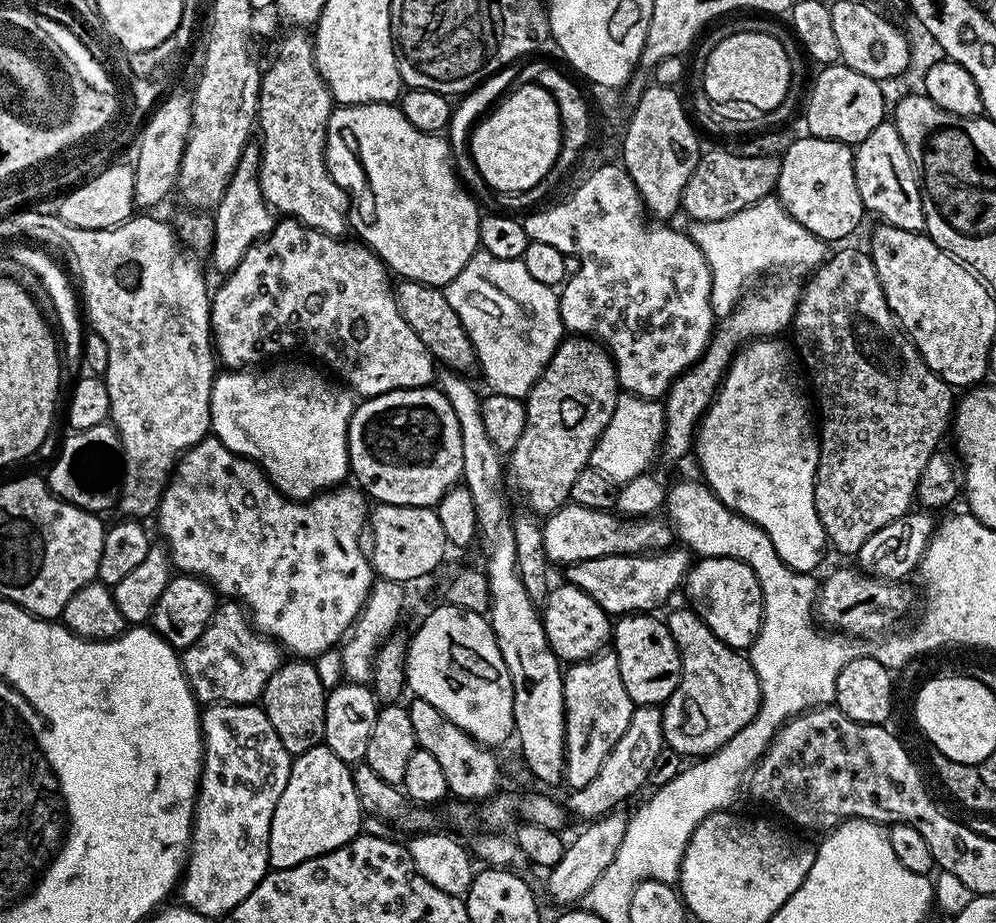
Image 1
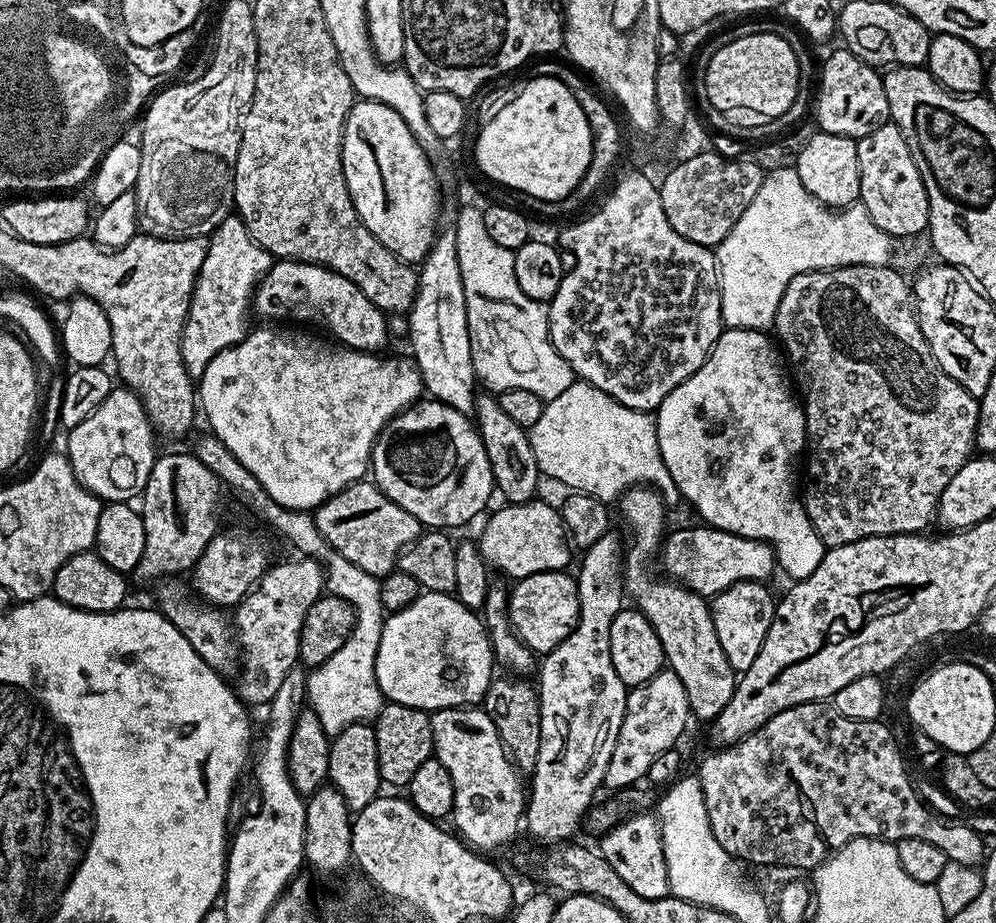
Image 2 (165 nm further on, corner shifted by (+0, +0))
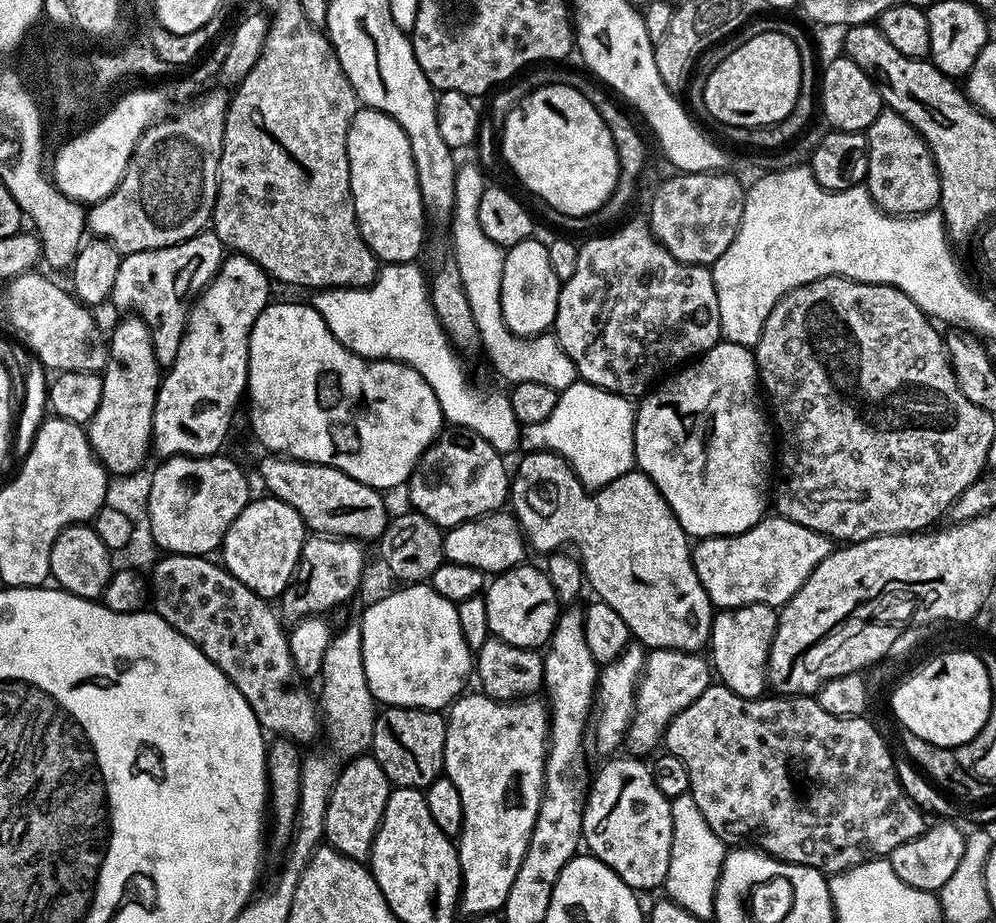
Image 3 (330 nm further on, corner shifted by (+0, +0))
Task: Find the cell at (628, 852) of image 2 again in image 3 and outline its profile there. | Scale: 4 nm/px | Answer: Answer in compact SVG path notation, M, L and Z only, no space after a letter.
M609 759L605 763L609 764L591 777L584 801L582 840L591 855L610 866L632 889L659 889L670 870L672 802L659 792L651 767L643 759L616 759Z

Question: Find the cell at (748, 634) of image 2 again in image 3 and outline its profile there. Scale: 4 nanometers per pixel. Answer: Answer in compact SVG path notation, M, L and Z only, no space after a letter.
M747 604L741 608L721 608L712 618L710 664L719 683L747 700L754 700L766 692L768 655L776 633L777 609L769 604Z

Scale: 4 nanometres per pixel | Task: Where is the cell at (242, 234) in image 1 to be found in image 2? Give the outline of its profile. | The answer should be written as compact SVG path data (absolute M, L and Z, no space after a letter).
M230 214L207 237L206 258L196 275L188 317L182 330L182 362L193 378L198 378L222 350L242 342L250 331L250 301L262 277L271 270L274 258L246 230L239 214Z

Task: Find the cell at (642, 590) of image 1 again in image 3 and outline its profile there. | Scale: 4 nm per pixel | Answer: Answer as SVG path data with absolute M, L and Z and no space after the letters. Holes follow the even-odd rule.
M779 514L769 515L737 536L709 536L695 541L694 570L717 609L769 604L779 609L810 578L810 574L834 550L828 537L798 526ZM772 516L772 517L771 517Z

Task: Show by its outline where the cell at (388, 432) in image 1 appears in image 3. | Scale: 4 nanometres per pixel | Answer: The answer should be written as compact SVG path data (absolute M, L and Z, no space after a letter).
M467 430L453 431L453 436L441 435L436 443L430 445L407 485L408 500L415 511L422 513L430 522L437 524L441 530L455 528L457 524L465 524L468 520L476 520L505 507L510 496L510 472L504 469L505 457L490 446L480 436Z

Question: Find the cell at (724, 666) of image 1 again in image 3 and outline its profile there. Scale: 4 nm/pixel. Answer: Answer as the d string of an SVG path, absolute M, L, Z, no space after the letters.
M545 450L521 457L510 480L510 511L520 524L527 547L551 554L572 543L584 567L587 587L593 588L595 595L622 617L629 633L645 649L673 648L683 652L707 649L712 638L714 605L694 570L690 537L650 477L645 472L631 470L604 488L587 491L559 453Z

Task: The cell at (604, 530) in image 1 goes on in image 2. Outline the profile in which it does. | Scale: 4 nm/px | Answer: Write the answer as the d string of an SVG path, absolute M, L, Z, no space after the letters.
M541 498L527 500L525 504L505 503L484 524L480 532L478 547L484 560L493 569L496 568L513 581L526 578L539 572L559 572L567 569L568 559L574 553L573 545L568 539L568 531L559 511L552 508Z

